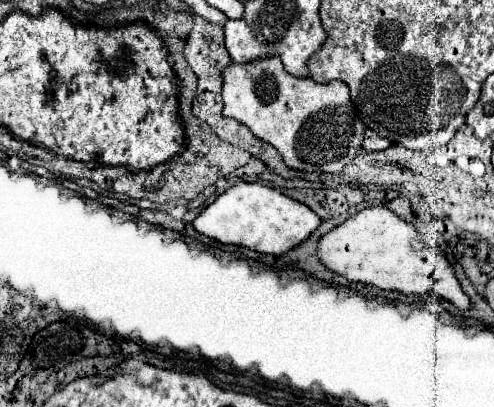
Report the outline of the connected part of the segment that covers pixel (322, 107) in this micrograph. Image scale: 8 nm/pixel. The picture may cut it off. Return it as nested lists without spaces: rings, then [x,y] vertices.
[[[274,55],[248,63],[230,61],[220,75],[224,79],[224,117],[244,123],[258,139],[274,145],[288,167],[336,173],[360,151],[366,127],[356,119],[344,81],[322,85],[308,77],[296,77]]]

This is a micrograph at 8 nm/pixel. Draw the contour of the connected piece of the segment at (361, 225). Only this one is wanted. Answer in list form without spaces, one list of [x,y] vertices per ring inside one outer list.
[[[368,207],[348,217],[330,233],[320,237],[316,255],[328,271],[338,273],[352,283],[366,283],[384,291],[400,291],[416,297],[436,293],[458,309],[470,307],[470,299],[462,293],[444,253],[436,245],[430,247],[422,243],[420,233],[410,223],[384,207]]]

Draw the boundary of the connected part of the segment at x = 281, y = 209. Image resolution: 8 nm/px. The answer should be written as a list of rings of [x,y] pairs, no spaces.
[[[244,181],[222,193],[192,221],[194,229],[210,239],[270,255],[284,255],[292,247],[300,245],[310,233],[318,229],[320,223],[320,217],[304,203],[282,195],[276,189]]]

